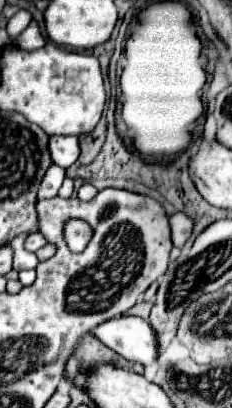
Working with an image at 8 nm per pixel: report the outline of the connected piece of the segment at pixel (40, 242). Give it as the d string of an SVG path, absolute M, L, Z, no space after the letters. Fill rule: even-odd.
M36 233L36 235L28 235L26 237L26 241L24 241L24 249L26 251L38 251L40 247L44 247L46 245L46 239L42 237L42 233Z

